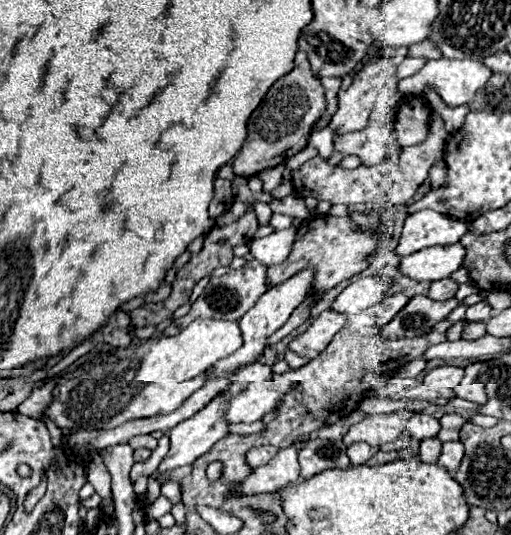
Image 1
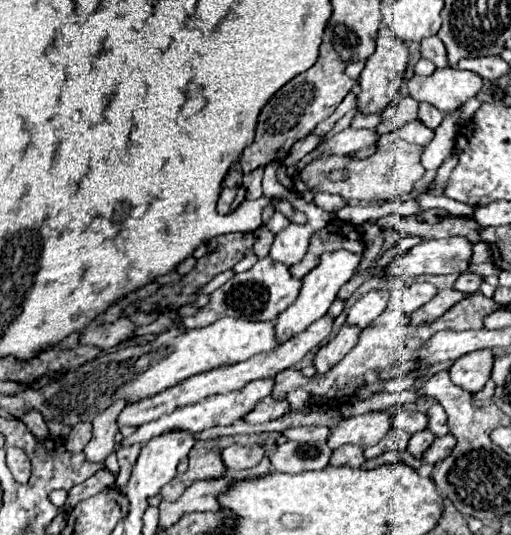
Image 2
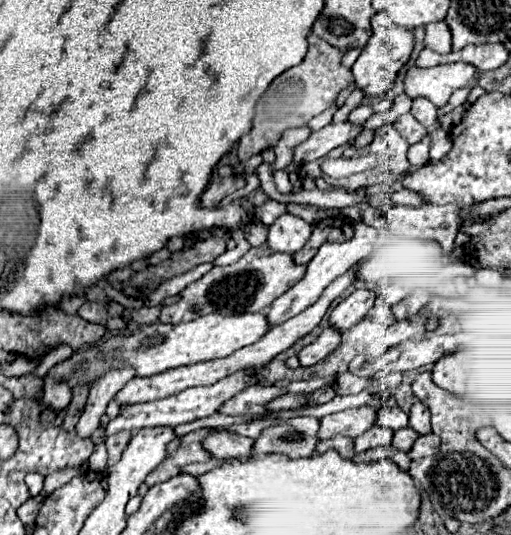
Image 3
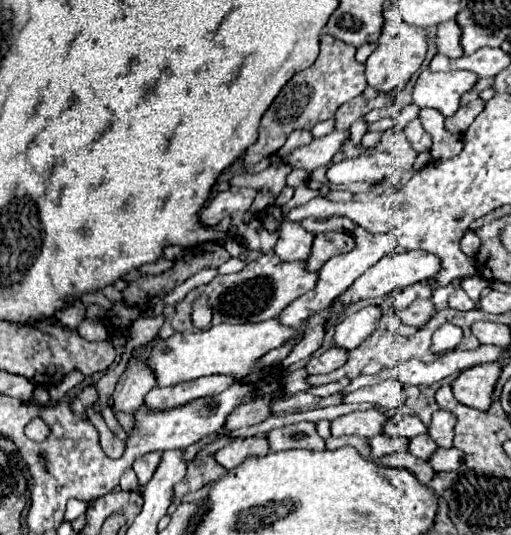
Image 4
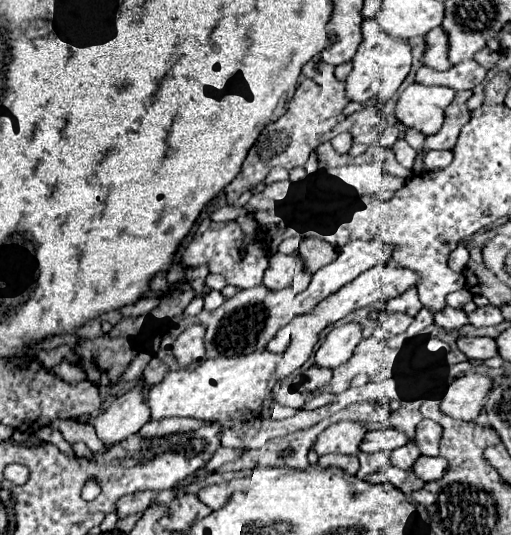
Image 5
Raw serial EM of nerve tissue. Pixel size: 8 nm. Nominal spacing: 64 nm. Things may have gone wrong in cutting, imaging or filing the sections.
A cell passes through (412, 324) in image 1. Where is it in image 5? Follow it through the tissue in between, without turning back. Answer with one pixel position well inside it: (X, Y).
(397, 324)

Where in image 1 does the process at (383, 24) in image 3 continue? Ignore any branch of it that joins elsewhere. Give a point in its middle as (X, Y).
(355, 102)

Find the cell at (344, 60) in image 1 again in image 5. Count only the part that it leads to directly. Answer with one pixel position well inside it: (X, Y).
(337, 43)

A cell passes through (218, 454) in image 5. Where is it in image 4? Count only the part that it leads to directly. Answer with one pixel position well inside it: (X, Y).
(253, 413)

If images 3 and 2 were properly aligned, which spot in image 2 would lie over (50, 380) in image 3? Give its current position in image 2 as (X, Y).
(50, 408)

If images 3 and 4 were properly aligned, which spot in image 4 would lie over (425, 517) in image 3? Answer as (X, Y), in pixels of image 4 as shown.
(450, 530)

